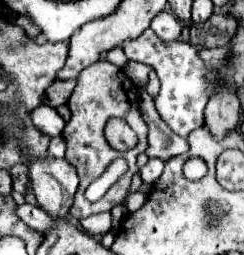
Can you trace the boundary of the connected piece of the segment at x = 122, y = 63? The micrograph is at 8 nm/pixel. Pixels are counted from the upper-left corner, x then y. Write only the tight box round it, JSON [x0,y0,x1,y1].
[107,48,127,68]

